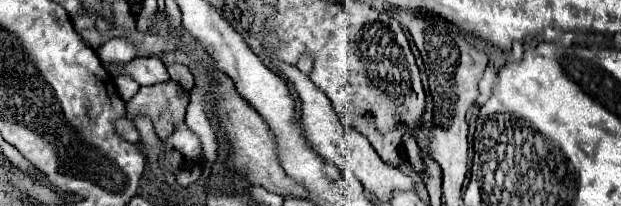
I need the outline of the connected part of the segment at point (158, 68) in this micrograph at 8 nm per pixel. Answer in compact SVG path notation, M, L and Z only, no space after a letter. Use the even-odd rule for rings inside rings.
M155 57L134 59L123 66L105 64L105 67L113 76L132 76L140 86L151 86L170 78L166 66Z

